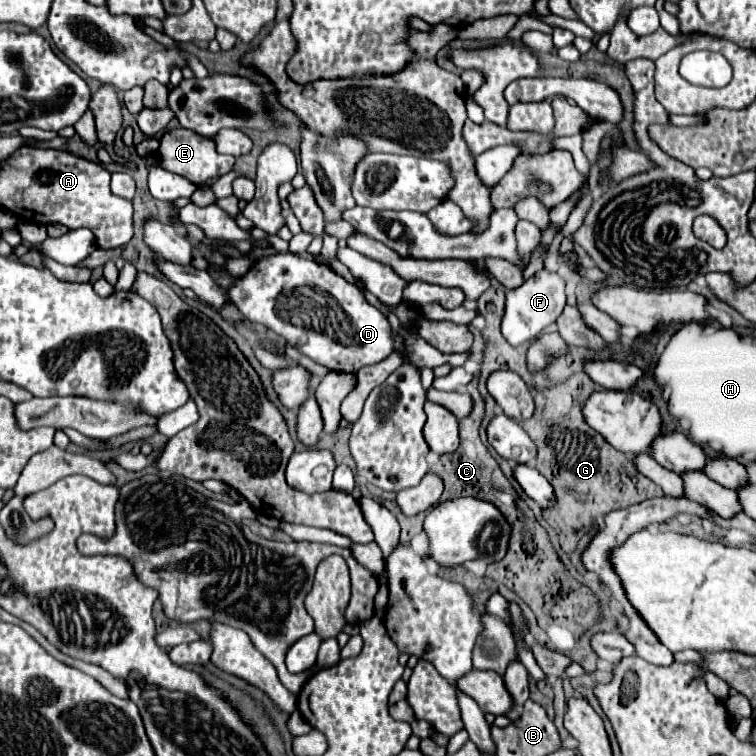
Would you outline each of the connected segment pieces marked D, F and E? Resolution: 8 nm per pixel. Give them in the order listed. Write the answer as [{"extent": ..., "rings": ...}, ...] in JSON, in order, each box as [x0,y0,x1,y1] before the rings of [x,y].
[{"extent":[229,252,393,374],"rings":[[[291,252],[261,258],[243,278],[237,280],[233,288],[229,288],[229,298],[247,320],[259,322],[277,332],[281,338],[295,344],[305,356],[325,366],[327,370],[355,374],[361,366],[377,364],[393,352],[393,338],[389,334],[391,328],[387,318],[365,300],[357,286],[345,282],[327,264],[317,264]]]},{"extent":[503,270,565,346],"rings":[[[539,270],[535,276],[531,276],[521,288],[507,290],[507,304],[505,304],[505,316],[503,316],[503,336],[509,344],[519,346],[527,340],[533,340],[541,334],[541,330],[557,320],[557,316],[563,312],[565,306],[565,280],[547,270]]]},{"extent":[157,128,235,184],"rings":[[[185,128],[165,132],[165,136],[161,138],[161,146],[159,146],[157,154],[159,154],[159,166],[161,168],[187,178],[193,184],[203,184],[207,180],[219,178],[219,176],[231,172],[233,166],[235,166],[233,156],[217,154],[215,144],[213,144],[211,138],[203,138],[203,136],[199,136],[199,134],[191,132],[191,130],[185,130]]]}]

